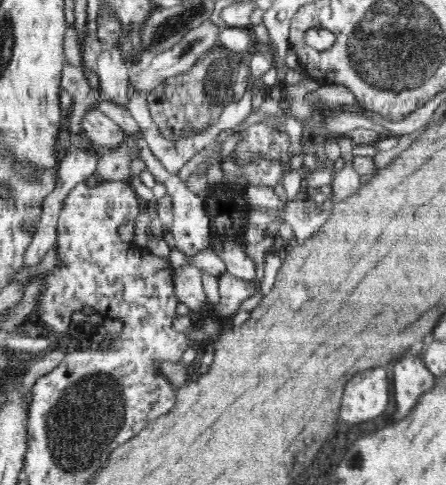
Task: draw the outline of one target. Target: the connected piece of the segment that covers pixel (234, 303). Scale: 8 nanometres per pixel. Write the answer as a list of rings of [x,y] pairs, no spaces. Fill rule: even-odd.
[[[226,272],[218,277],[220,299],[214,305],[213,312],[220,317],[228,317],[237,313],[240,304],[254,296],[259,283],[256,280],[240,280]]]

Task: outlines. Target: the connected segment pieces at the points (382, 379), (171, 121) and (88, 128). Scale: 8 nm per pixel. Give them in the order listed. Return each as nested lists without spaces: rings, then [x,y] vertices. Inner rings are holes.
[[[382,367],[360,371],[346,384],[340,418],[348,424],[380,416],[390,406],[390,378]]]
[[[219,44],[206,51],[188,70],[163,80],[156,88],[149,90],[147,105],[162,137],[174,142],[192,131],[200,133],[218,122],[224,106],[232,102],[229,89],[239,71],[239,56]]]
[[[99,108],[86,111],[81,118],[81,125],[95,148],[100,152],[106,148],[122,145],[126,136],[121,128]]]

